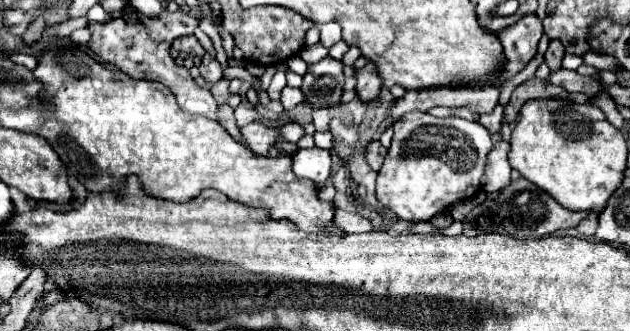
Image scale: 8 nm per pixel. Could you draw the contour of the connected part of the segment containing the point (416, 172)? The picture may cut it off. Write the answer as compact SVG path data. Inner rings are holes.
M413 110L403 114L393 124L393 132L389 154L385 156L383 168L377 176L377 200L399 218L409 222L431 220L435 214L447 212L455 202L475 196L481 188L481 178L485 174L487 154L493 148L493 140L479 122L469 122L463 118L435 118L427 112Z

